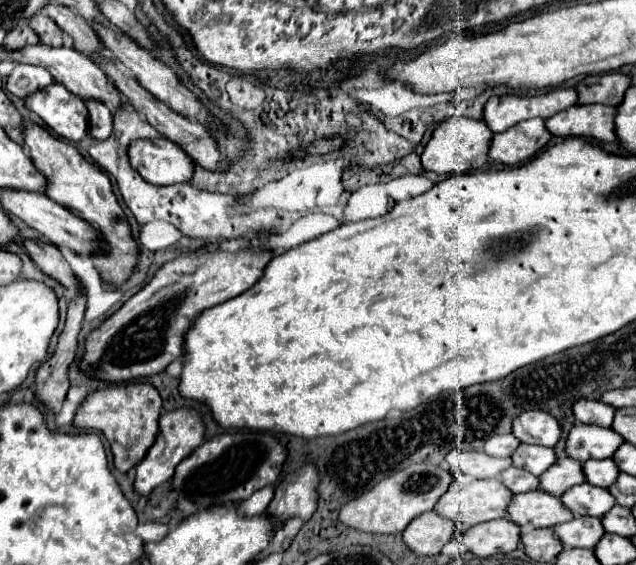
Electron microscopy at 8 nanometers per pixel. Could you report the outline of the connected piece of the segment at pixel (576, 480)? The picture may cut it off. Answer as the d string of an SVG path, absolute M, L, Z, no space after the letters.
M563 456L549 470L545 470L545 474L539 476L539 482L541 482L541 490L549 492L551 496L561 496L571 486L585 482L583 464L569 456Z

